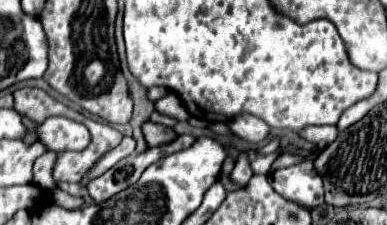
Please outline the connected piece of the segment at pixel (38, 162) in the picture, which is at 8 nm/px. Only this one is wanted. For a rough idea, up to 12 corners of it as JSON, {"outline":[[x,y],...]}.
{"outline":[[47,151],[33,163],[33,183],[55,189],[51,177],[55,153]]}

